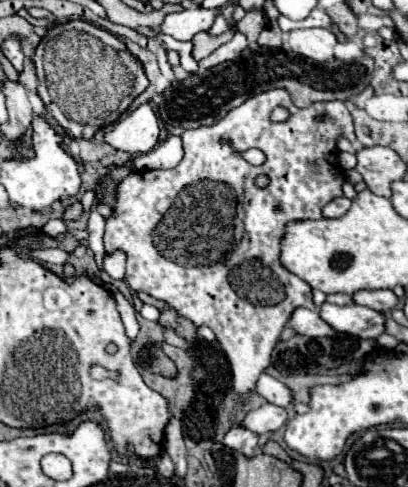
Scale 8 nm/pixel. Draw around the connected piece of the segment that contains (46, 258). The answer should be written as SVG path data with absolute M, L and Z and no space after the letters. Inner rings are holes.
M39 248L30 250L29 256L35 260L43 261L51 264L66 264L67 252L58 248Z

